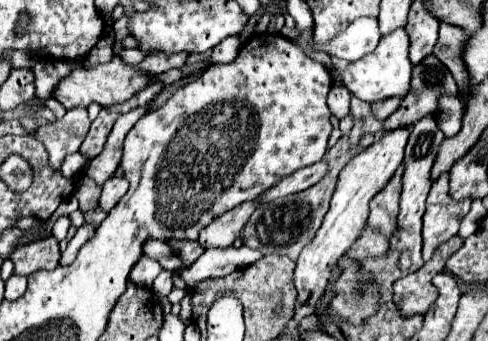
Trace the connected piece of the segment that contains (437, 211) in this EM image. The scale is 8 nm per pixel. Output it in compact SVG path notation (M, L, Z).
M442 174L426 200L426 214L422 226L422 260L428 262L438 244L458 234L460 220L468 214L470 200L456 202L448 194L448 174Z

